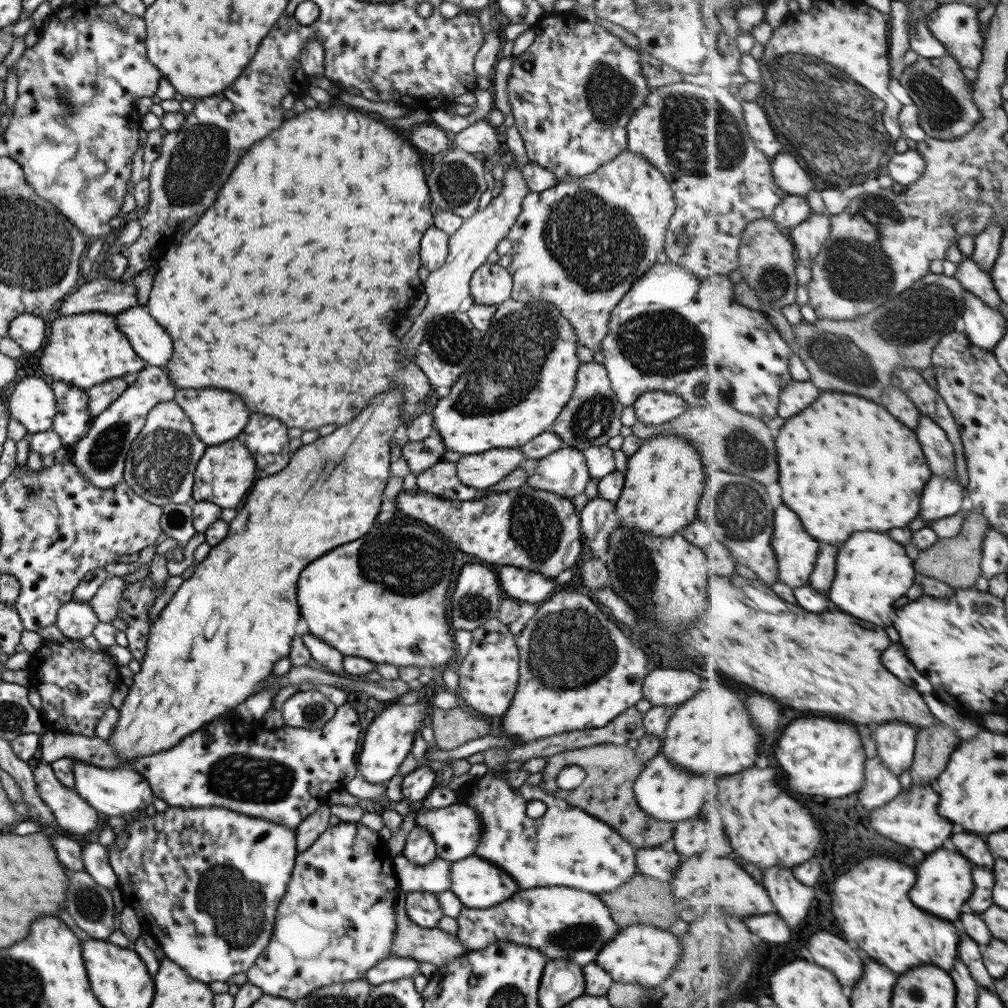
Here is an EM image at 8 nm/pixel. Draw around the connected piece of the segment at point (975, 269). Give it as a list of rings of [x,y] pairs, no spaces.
[[[974,255],[966,256],[962,264],[959,265],[954,277],[963,282],[963,286],[967,291],[974,292],[976,296],[980,296],[994,310],[1000,310],[1000,304],[1004,300],[996,288],[993,276],[978,264]]]

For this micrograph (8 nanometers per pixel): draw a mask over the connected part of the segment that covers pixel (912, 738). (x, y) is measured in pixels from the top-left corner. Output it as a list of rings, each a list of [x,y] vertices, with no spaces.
[[[904,721],[879,725],[875,734],[878,758],[886,762],[890,772],[904,774],[915,764],[919,744],[919,729]]]

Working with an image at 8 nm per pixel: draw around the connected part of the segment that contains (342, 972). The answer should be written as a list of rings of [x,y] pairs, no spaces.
[[[343,822],[336,826],[329,826],[308,850],[297,853],[295,858],[295,867],[291,874],[291,880],[288,884],[286,895],[280,901],[277,908],[276,920],[274,921],[274,930],[270,937],[267,947],[258,955],[255,963],[247,970],[248,982],[255,984],[262,989],[263,994],[284,997],[288,1000],[298,1000],[308,996],[314,989],[322,988],[334,983],[352,982],[365,978],[366,971],[376,966],[382,959],[391,956],[391,948],[395,939],[396,905],[399,900],[399,884],[396,880],[393,857],[389,853],[387,841],[380,837],[378,830],[373,830],[359,822]]]

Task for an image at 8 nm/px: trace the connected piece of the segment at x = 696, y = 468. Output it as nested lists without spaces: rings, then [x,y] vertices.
[[[666,432],[647,438],[638,450],[628,457],[627,469],[624,472],[625,483],[620,498],[615,502],[620,526],[664,538],[680,533],[697,517],[697,506],[705,487],[704,464],[700,451],[686,437]]]

